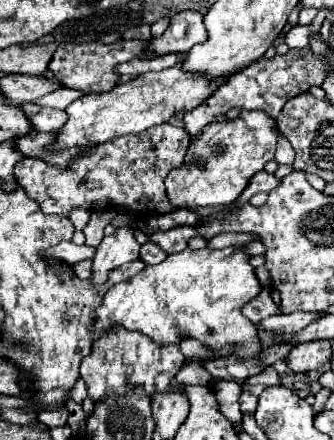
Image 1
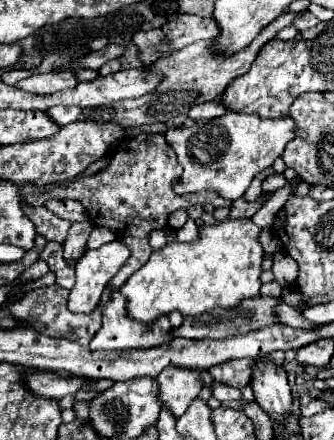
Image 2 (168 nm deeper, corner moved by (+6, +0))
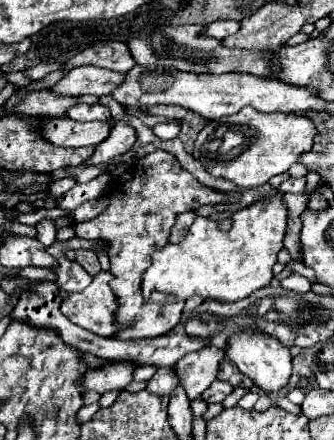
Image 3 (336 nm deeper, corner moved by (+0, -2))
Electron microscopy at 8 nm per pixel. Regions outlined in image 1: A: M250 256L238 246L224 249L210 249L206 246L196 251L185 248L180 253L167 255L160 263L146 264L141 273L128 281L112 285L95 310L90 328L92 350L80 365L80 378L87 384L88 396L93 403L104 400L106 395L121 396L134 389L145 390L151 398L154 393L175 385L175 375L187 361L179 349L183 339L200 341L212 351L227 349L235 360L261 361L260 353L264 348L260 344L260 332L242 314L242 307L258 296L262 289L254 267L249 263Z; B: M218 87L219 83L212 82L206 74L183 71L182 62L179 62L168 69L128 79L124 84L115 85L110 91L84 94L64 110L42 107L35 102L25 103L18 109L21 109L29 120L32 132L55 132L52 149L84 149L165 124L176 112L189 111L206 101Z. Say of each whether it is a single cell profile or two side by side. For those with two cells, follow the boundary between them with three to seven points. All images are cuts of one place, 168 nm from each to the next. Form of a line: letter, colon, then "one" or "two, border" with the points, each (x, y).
A: two, border (92, 344), (111, 328), (120, 326), (145, 334), (159, 344), (178, 346)
B: two, border (64, 109), (66, 120), (55, 132)

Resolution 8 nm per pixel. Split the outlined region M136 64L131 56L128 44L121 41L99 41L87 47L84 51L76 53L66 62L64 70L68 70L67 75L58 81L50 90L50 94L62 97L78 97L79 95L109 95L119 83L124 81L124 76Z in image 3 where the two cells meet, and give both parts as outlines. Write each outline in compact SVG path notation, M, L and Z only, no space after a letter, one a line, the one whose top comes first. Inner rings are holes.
M109 40L93 43L84 51L76 53L75 56L70 57L63 69L70 70L84 65L95 65L95 67L127 74L135 64L128 44Z
M84 65L68 70L67 75L58 81L50 90L50 94L62 97L78 97L79 95L109 95L119 83L124 81L125 74L111 71L95 65Z

